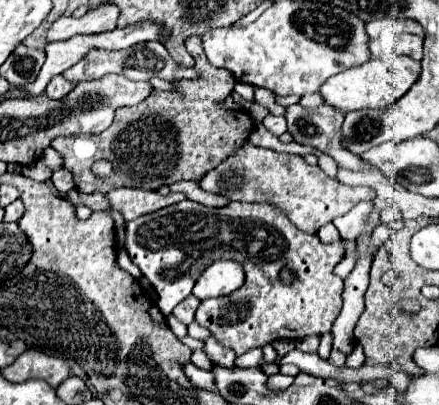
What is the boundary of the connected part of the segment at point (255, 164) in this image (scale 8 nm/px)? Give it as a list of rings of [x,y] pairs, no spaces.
[[[246,141],[236,155],[228,157],[216,169],[208,172],[199,185],[205,191],[224,195],[232,201],[268,201],[280,213],[288,215],[288,219],[300,231],[310,235],[316,235],[322,225],[332,223],[336,217],[348,213],[356,203],[376,197],[370,187],[350,187],[338,179],[328,177],[318,165],[308,165],[302,155],[278,153],[272,149],[256,147],[250,141]]]

